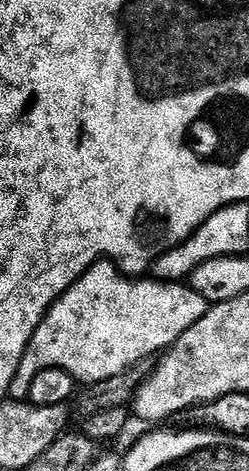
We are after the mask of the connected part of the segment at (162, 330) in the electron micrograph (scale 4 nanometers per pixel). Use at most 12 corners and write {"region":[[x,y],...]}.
{"region":[[90,265],[46,310],[33,371],[88,387],[205,317],[188,284]]}

